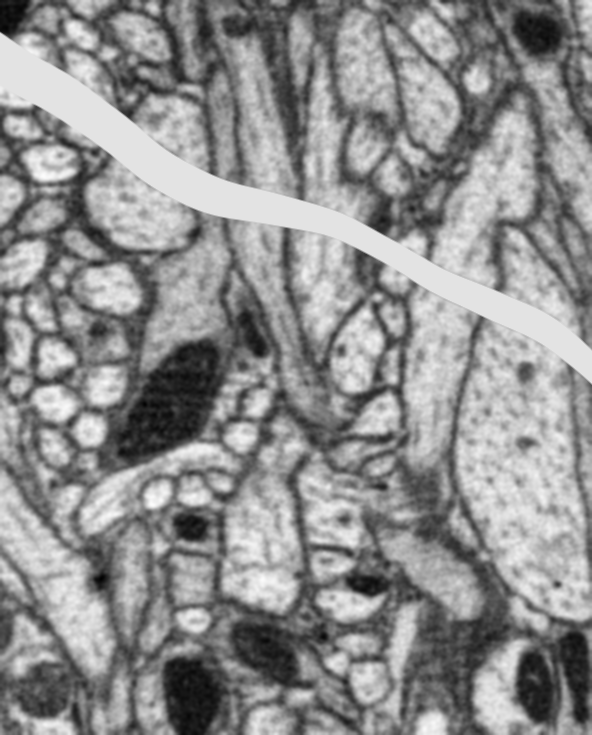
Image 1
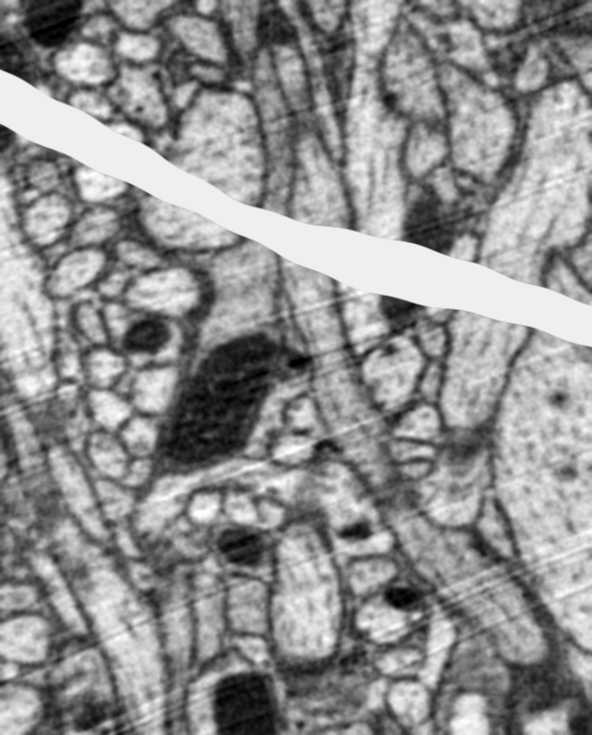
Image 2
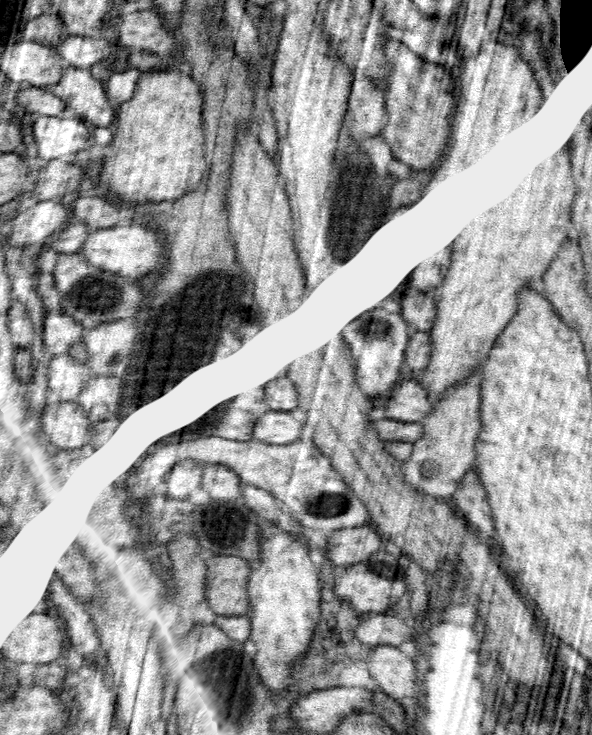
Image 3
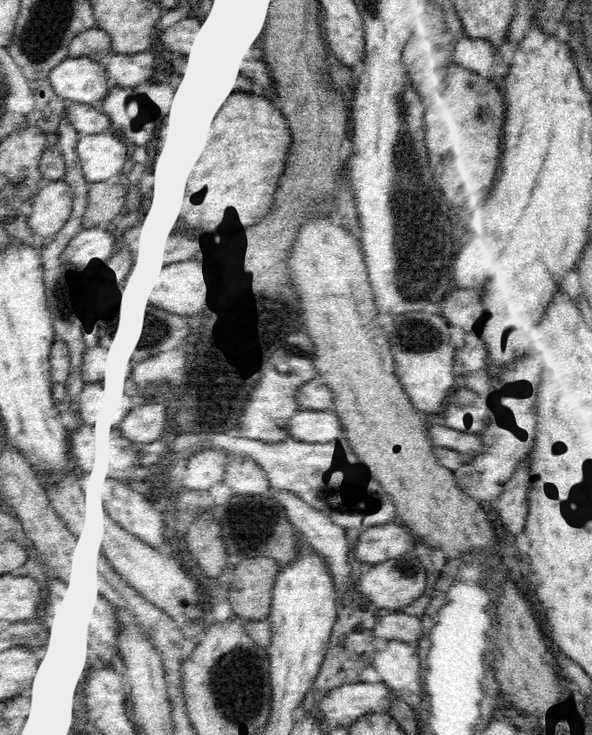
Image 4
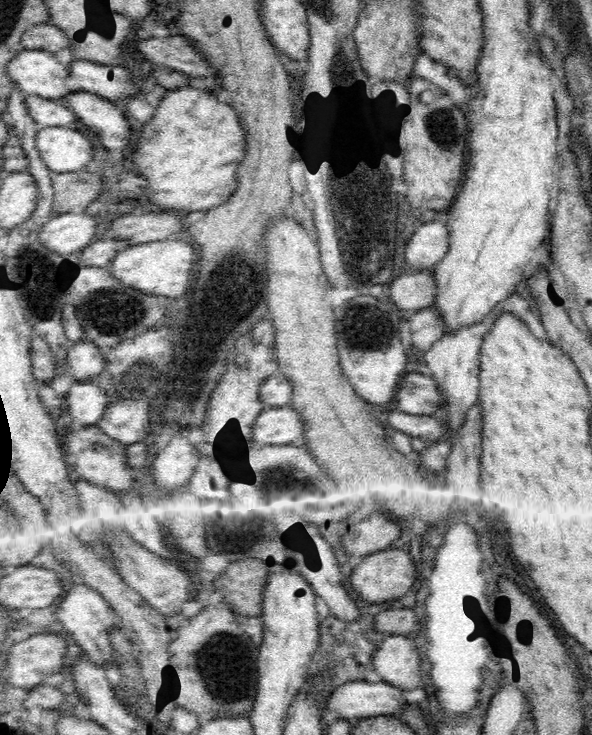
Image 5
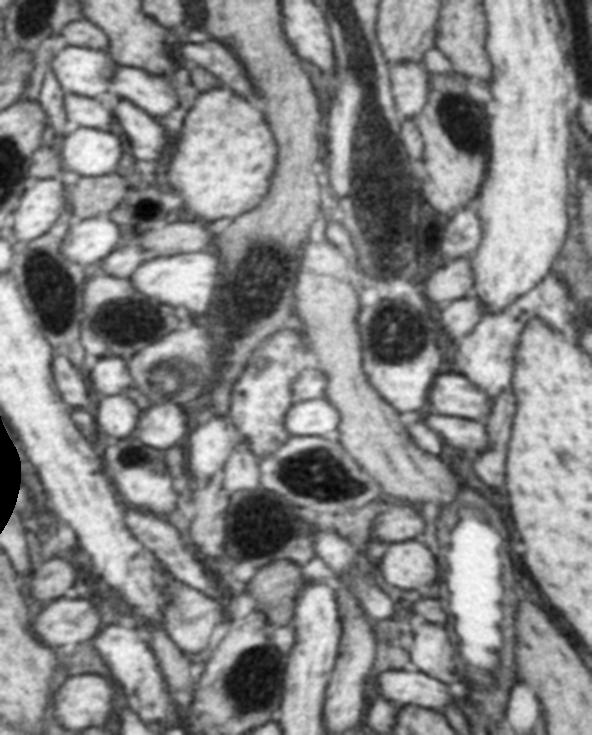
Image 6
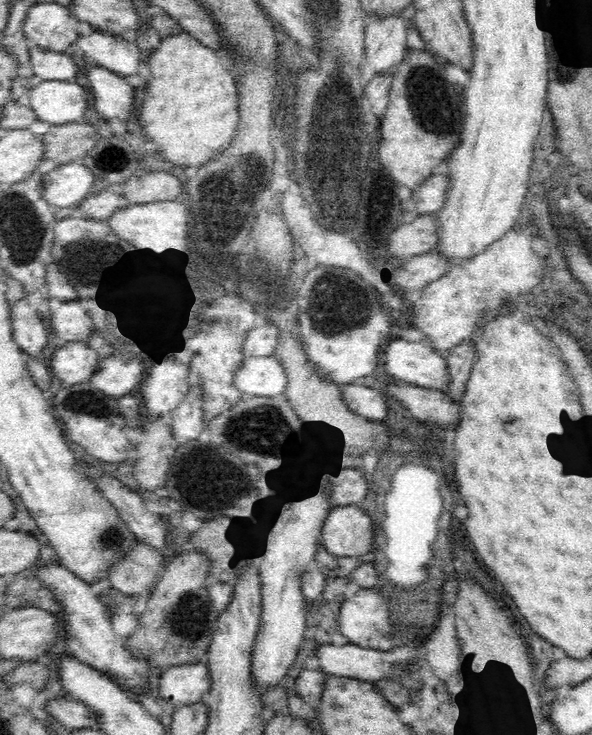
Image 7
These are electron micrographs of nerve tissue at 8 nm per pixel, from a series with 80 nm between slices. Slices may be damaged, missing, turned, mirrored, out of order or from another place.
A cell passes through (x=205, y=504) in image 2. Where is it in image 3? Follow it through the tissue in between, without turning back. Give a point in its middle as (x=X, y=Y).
(x=185, y=478)

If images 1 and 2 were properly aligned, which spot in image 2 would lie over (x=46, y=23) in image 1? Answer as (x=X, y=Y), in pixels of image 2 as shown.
(x=91, y=34)

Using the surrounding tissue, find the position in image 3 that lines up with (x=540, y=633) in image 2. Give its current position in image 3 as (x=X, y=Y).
(x=523, y=621)

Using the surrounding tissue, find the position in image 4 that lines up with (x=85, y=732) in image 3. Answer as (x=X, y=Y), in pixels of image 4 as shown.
(x=84, y=705)

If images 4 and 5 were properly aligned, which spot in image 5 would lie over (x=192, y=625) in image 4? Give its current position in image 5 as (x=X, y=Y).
(x=173, y=611)

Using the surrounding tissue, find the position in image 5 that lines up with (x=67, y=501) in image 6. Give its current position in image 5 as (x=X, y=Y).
(x=30, y=480)

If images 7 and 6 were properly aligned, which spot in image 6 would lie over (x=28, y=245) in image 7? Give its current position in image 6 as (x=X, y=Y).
(x=61, y=306)

